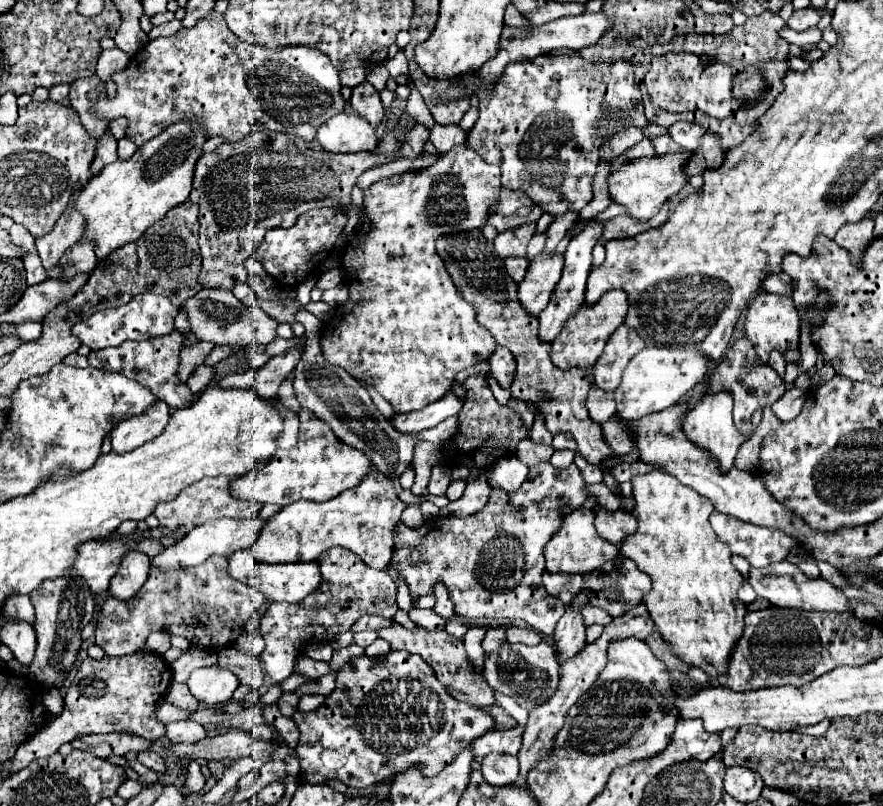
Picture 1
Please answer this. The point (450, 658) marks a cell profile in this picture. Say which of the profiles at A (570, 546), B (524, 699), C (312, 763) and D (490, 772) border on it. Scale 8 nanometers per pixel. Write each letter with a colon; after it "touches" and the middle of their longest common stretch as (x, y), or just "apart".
A: apart
B: touches (487, 682)
C: touches (438, 678)
D: apart

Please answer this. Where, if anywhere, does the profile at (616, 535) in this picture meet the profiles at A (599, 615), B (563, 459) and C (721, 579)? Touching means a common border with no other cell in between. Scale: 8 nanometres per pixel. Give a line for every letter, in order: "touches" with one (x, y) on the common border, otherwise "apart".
A: apart
B: apart
C: touches (634, 532)

